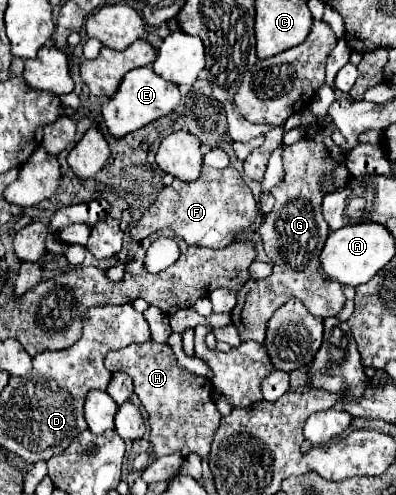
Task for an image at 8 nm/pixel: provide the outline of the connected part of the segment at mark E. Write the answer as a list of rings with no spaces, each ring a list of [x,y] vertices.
[[[143,66],[143,68],[131,70],[123,76],[115,96],[111,96],[111,100],[107,104],[103,104],[101,114],[107,124],[109,134],[119,140],[119,138],[127,136],[129,132],[135,132],[161,116],[167,116],[179,104],[179,100],[181,100],[181,94],[179,94],[177,86],[171,86],[171,82],[163,82],[163,78],[153,74],[151,66]]]

